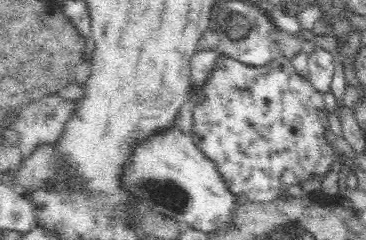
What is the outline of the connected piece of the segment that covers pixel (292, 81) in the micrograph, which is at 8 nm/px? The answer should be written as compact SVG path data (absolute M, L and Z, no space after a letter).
M283 55L269 65L252 66L239 60L223 56L217 69L206 81L199 103L193 108L193 138L211 158L234 195L257 202L280 196L287 185L305 181L311 175L324 176L339 154L323 139L322 133L328 125L327 110L323 102L325 95L319 93L307 77L301 77L292 62Z

